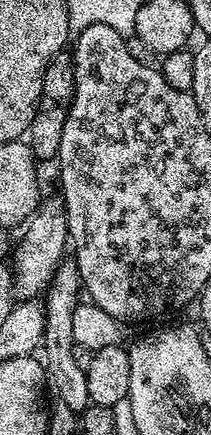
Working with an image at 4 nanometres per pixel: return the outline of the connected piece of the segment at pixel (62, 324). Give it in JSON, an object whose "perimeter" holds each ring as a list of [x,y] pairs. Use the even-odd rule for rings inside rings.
{"perimeter":[[[64,259],[57,267],[50,285],[45,291],[45,320],[43,322],[43,340],[41,353],[45,358],[45,377],[55,388],[55,397],[65,407],[72,409],[76,415],[82,414],[87,408],[87,371],[81,370],[73,356],[75,341],[73,337],[73,313],[81,302],[81,282],[79,268],[74,259]]]}

